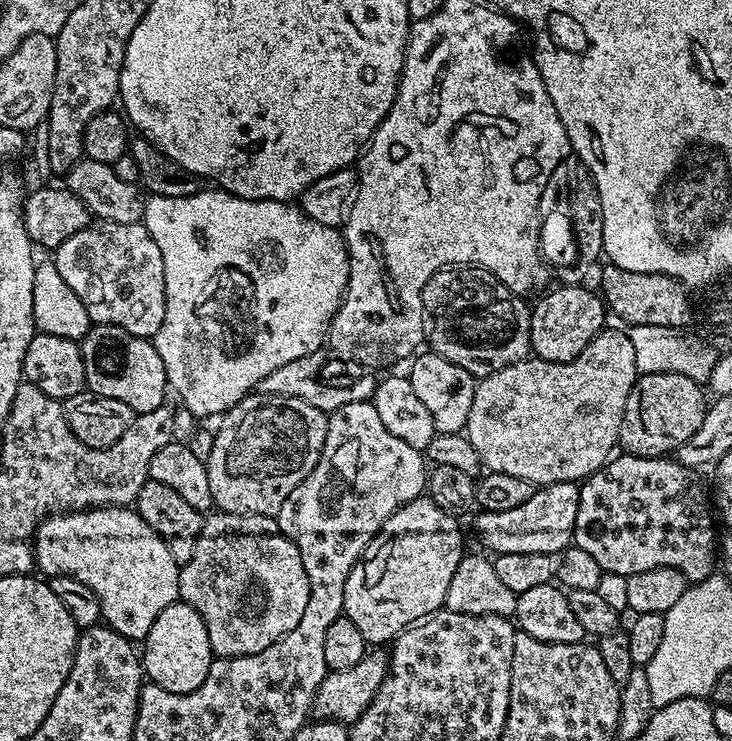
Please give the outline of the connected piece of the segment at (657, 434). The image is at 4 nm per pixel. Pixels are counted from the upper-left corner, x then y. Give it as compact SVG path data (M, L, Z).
M646 373L637 375L634 386L630 390L630 398L626 398L626 410L622 414L619 447L630 456L668 456L675 453L702 426L702 418L708 412L709 401L704 400L705 389L698 381L688 378L682 373Z

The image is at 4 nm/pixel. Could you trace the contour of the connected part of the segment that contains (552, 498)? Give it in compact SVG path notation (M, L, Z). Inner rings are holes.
M576 482L537 487L535 494L526 498L522 506L514 506L514 510L477 511L476 536L492 554L546 554L555 557L573 543L579 497L580 484Z

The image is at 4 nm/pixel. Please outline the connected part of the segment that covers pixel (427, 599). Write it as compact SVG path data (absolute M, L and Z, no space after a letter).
M422 494L417 500L406 502L394 514L390 514L378 534L374 534L363 556L350 570L350 578L346 578L343 610L343 615L348 616L354 626L358 626L362 638L368 641L369 645L387 645L396 639L399 632L444 608L450 578L454 578L458 562L466 555L460 523L457 517L442 510L442 506L434 503L427 494Z

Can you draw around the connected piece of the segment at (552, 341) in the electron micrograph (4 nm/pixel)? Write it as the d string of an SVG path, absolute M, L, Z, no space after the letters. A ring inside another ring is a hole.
M554 288L545 291L536 305L531 305L532 352L539 359L565 364L578 358L578 354L590 346L592 339L604 331L606 305L593 289L592 293L588 288Z

